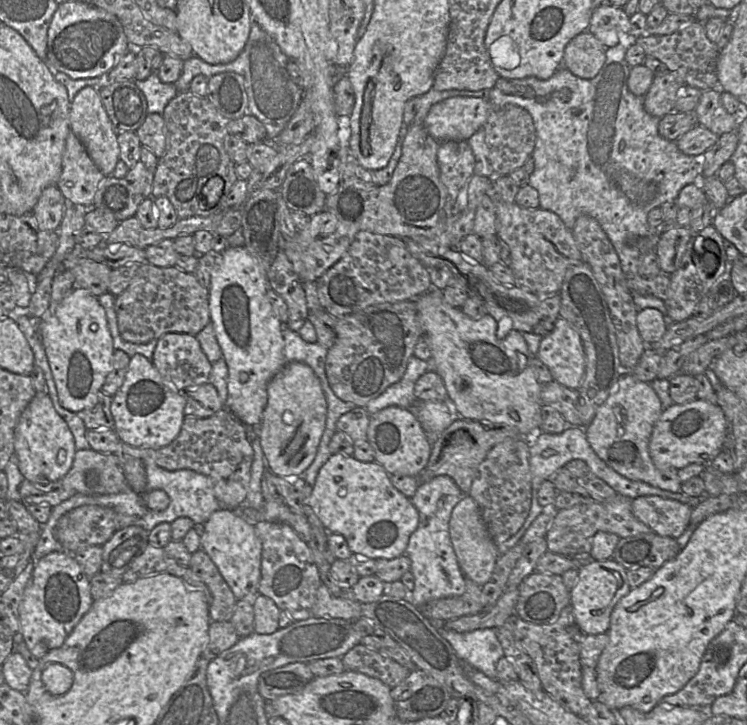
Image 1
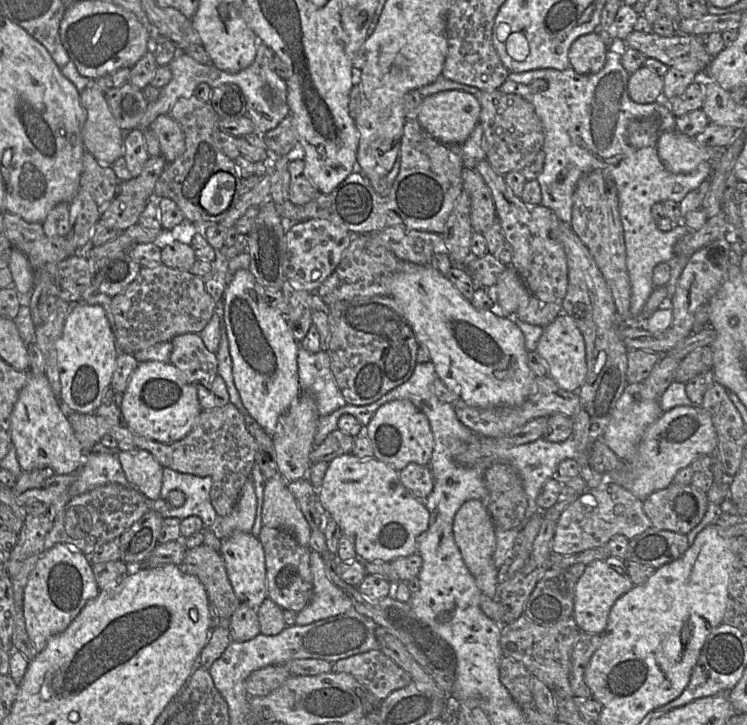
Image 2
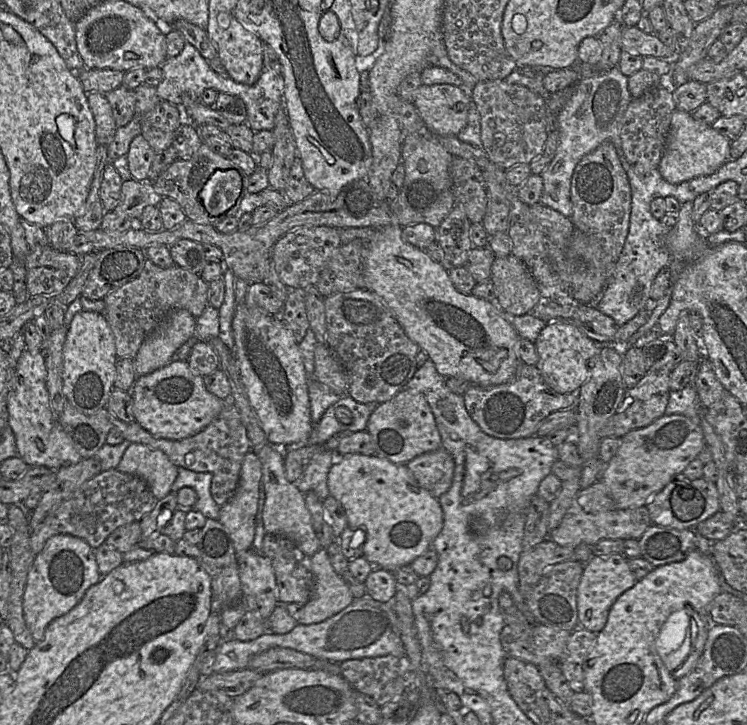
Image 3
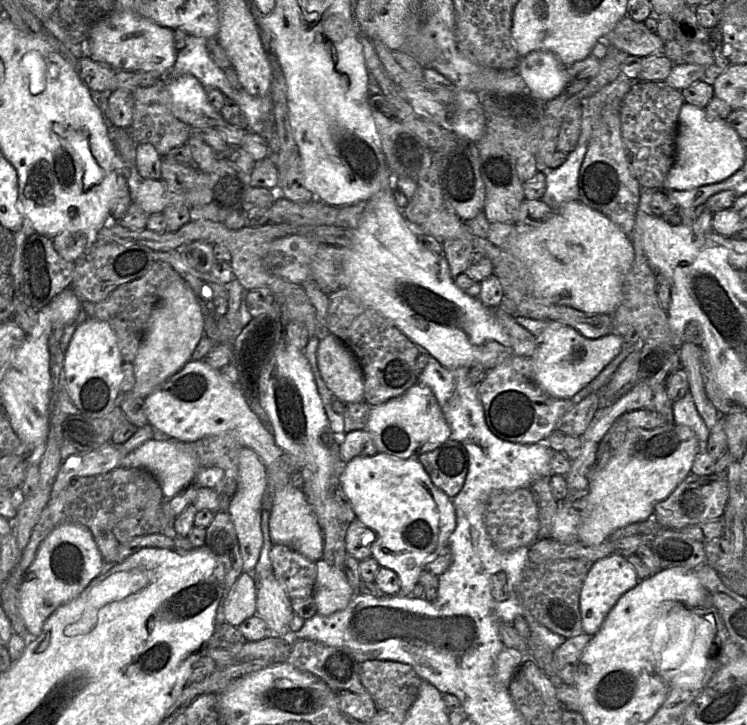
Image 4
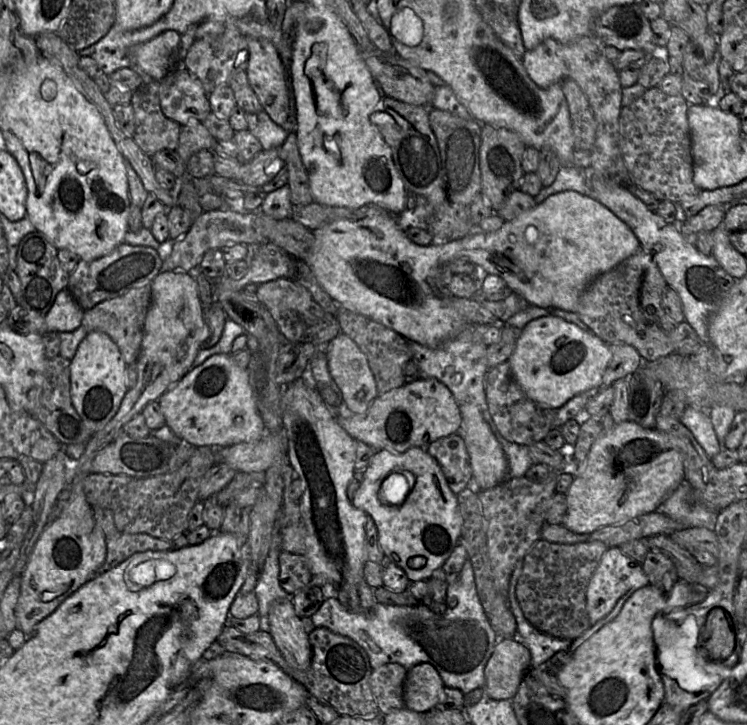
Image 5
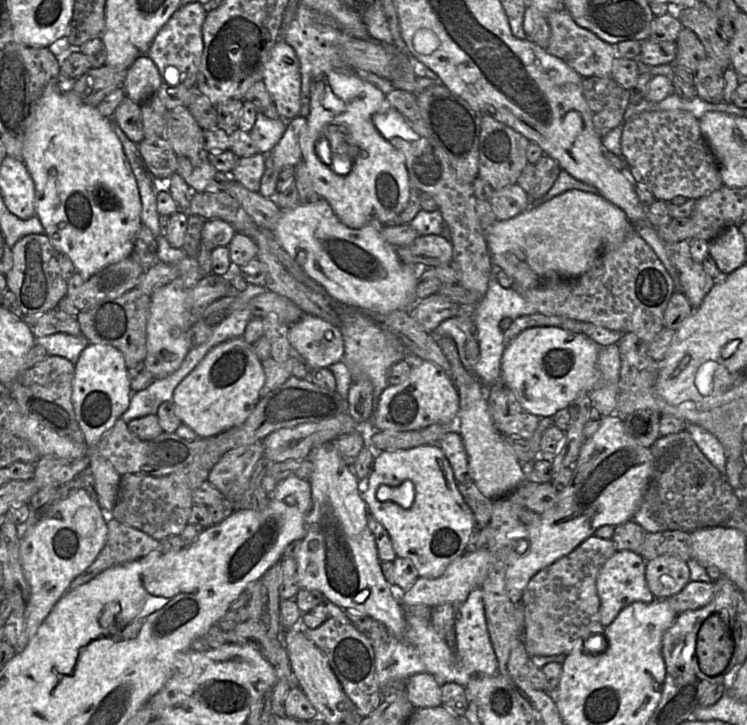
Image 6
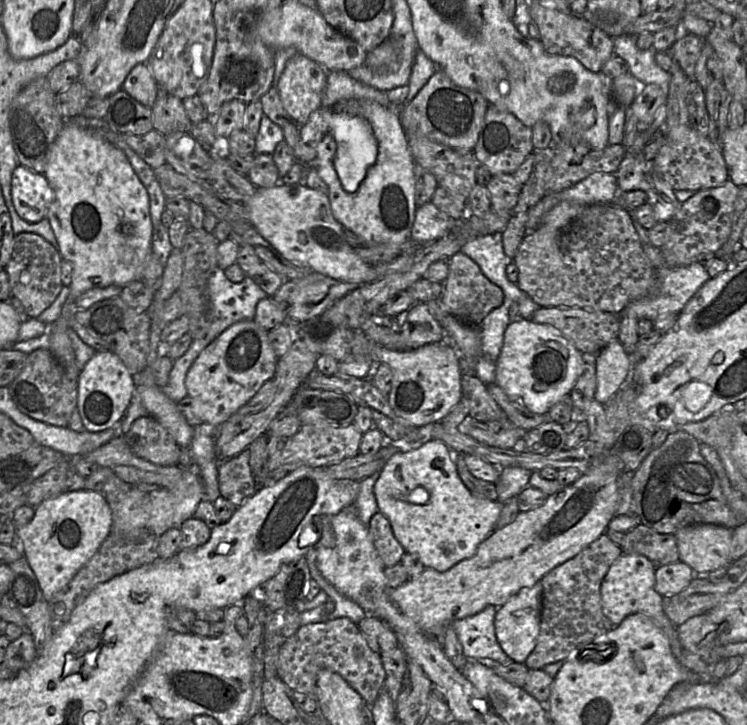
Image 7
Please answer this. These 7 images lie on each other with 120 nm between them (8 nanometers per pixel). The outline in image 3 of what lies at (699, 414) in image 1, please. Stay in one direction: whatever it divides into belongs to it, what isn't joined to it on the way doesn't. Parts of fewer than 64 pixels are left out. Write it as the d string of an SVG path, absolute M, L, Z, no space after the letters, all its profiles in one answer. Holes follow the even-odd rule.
M680 414L664 415L650 425L635 429L621 438L616 455L606 464L600 481L609 489L609 493L618 509L631 509L646 506L651 497L661 491L673 478L682 475L686 467L706 446L700 424Z

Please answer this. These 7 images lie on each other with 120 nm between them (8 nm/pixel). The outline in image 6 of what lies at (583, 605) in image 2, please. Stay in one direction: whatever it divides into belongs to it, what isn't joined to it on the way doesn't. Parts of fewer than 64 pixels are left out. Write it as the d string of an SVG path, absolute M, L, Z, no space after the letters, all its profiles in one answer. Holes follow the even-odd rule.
M616 551L601 568L596 580L596 592L600 601L600 623L607 627L620 611L634 602L651 603L656 598L648 588L646 577L646 560L633 551Z

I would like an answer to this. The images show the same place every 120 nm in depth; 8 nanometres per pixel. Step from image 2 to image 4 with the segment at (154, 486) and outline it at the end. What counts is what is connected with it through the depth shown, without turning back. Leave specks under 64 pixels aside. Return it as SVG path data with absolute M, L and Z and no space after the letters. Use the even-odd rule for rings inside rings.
M168 439L165 441L146 441L137 449L122 456L122 466L120 468L143 468L149 471L160 484L163 497L167 500L193 482L196 474L203 466L197 453L192 448L192 443Z

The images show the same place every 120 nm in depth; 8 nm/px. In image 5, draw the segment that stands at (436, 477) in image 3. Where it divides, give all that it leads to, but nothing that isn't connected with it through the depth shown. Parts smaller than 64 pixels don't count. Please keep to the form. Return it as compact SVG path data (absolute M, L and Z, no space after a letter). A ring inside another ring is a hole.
M458 433L441 437L425 449L438 462L451 491L458 495L472 478L470 458Z

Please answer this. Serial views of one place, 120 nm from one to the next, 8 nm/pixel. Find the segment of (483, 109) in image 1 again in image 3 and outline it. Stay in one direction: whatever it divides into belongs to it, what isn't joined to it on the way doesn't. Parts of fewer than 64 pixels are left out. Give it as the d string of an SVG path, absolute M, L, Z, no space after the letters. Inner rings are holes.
M422 84L414 92L413 104L425 125L435 135L458 136L467 124L470 103L471 90L452 84Z

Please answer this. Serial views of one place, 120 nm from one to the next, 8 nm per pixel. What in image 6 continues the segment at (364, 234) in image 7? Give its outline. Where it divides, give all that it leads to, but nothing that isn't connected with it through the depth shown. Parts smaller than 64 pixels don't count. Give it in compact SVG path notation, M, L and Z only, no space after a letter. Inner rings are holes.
M350 68L332 69L325 72L322 77L314 79L311 84L307 125L300 133L302 160L309 170L314 190L320 198L330 204L338 219L347 227L358 229L369 224L382 229L385 226L400 225L399 215L409 201L410 181L405 156L380 134L372 122L374 113L386 112L389 107L391 106L387 103L383 92ZM340 129L346 132L347 140L342 139ZM322 136L325 137L324 143L318 142ZM340 142L355 145L359 150L347 174L335 172L330 165L332 156L338 157Z

